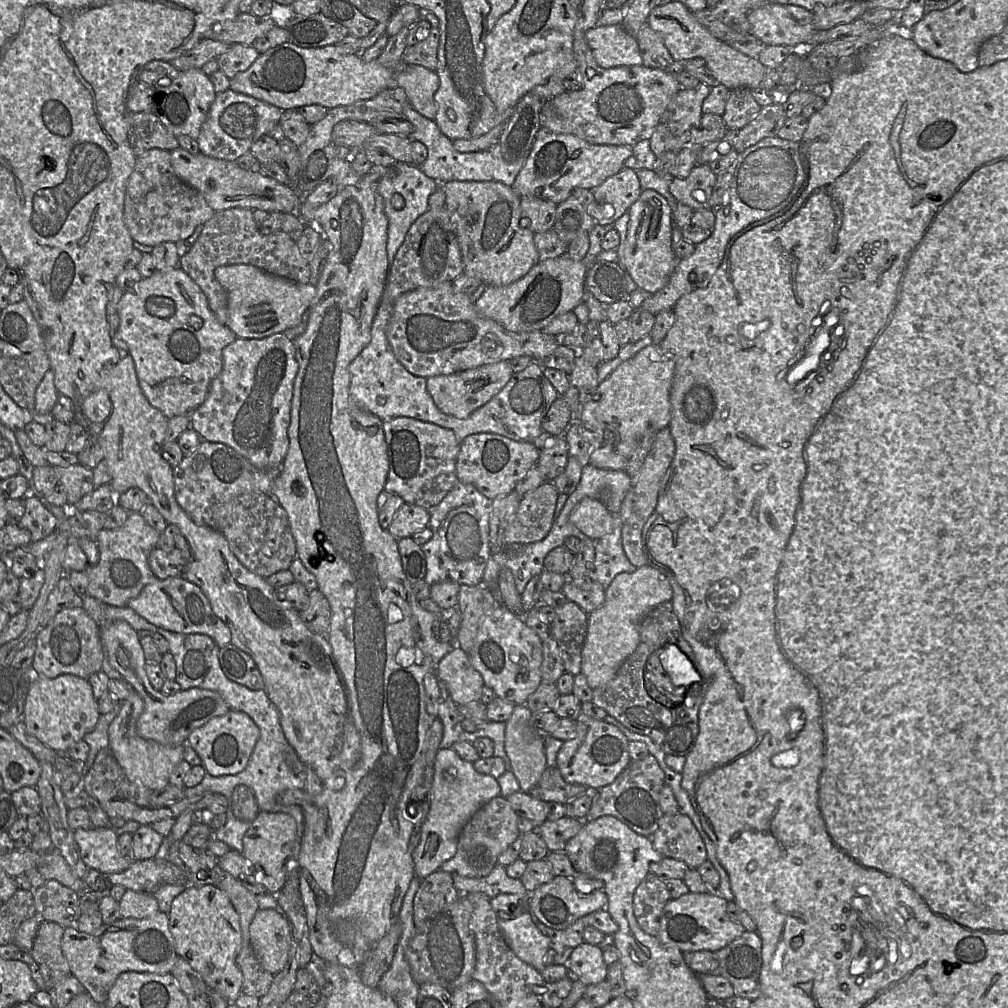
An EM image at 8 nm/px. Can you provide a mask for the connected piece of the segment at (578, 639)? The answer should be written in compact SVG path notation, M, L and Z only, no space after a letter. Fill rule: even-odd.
M571 601L554 610L556 616L550 623L550 635L559 646L565 672L575 676L581 673L582 649L589 614Z

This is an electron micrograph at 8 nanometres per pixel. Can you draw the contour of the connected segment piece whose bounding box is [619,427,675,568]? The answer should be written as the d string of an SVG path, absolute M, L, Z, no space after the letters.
M670 428L660 430L639 471L631 478L630 488L622 502L620 517L622 521L622 545L629 561L637 568L650 565L643 548L643 527L656 507L661 482L675 455L675 441Z

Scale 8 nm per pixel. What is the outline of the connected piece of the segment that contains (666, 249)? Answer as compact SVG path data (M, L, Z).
M646 189L630 206L629 213L624 267L638 288L654 294L668 283L679 260L672 248L672 208L661 194Z

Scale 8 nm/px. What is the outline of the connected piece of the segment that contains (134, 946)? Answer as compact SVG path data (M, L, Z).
M161 911L143 919L119 918L112 923L103 923L93 933L80 932L75 925L66 927L61 948L70 973L99 1004L106 1002L111 987L121 973L127 971L171 973L179 957L169 930L168 914Z

